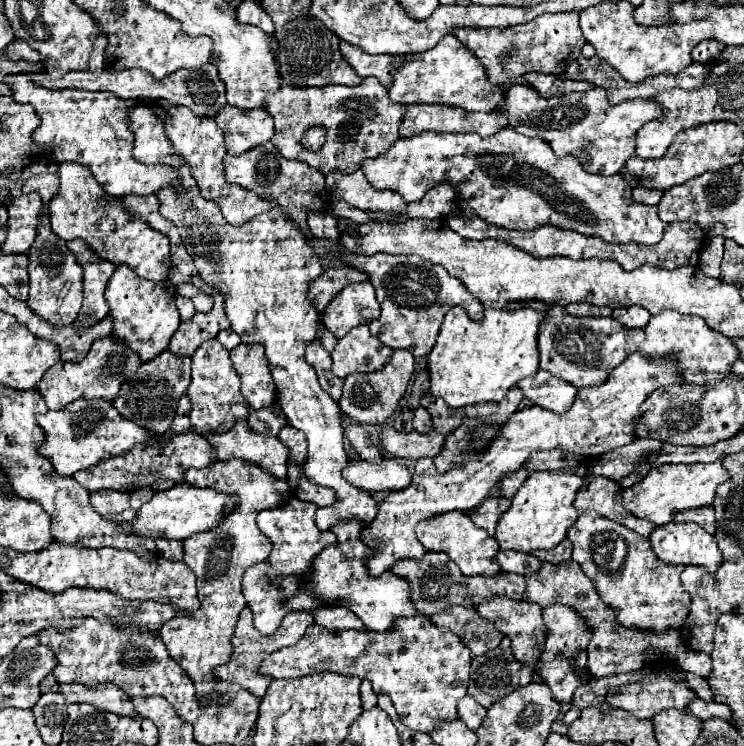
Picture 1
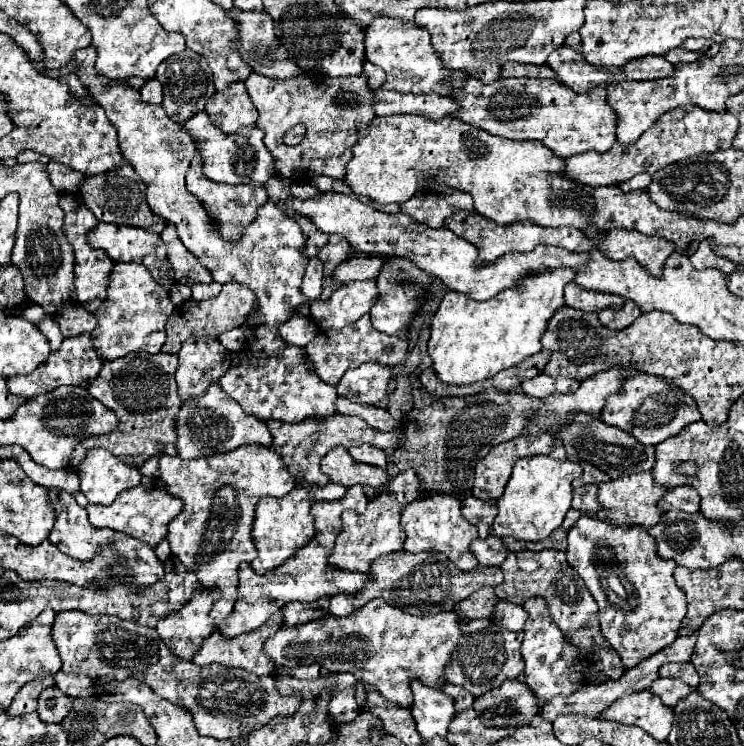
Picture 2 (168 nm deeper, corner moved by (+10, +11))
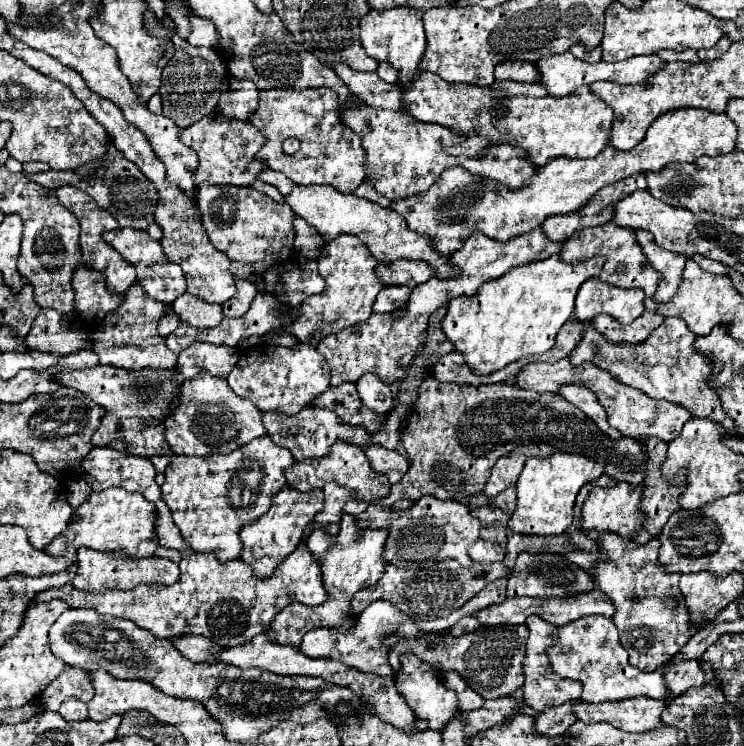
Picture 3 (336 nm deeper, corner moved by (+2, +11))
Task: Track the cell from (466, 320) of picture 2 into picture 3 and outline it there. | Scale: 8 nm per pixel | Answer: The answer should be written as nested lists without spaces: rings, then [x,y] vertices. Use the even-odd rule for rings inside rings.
[[[552,255],[544,261],[534,261],[528,265],[520,265],[518,269],[510,269],[506,275],[502,275],[498,281],[490,281],[478,289],[476,295],[462,295],[448,303],[448,313],[442,319],[442,331],[448,337],[448,341],[454,345],[454,351],[458,351],[466,365],[478,373],[478,375],[490,375],[522,357],[530,357],[536,353],[546,353],[552,349],[556,333],[560,327],[574,315],[574,297],[580,285],[596,277],[604,265],[604,257],[592,257],[584,263],[568,265],[560,261],[558,255]]]

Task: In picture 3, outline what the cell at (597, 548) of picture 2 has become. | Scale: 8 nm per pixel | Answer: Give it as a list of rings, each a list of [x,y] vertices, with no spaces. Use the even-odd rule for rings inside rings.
[[[606,531],[598,537],[596,545],[598,553],[606,557],[594,563],[596,587],[614,601],[616,613],[612,621],[620,631],[622,645],[628,649],[630,665],[640,671],[654,671],[676,655],[692,637],[688,607],[678,589],[680,573],[668,573],[666,565],[658,561],[658,539],[640,545]]]

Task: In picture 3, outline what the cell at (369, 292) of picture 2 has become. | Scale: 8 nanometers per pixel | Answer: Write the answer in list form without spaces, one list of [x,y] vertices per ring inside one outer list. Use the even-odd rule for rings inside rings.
[[[386,285],[386,287],[378,293],[378,297],[376,297],[376,301],[374,301],[372,311],[374,311],[374,313],[390,313],[390,311],[398,309],[400,305],[404,305],[404,303],[408,301],[410,293],[412,293],[412,289],[410,289],[410,287]]]

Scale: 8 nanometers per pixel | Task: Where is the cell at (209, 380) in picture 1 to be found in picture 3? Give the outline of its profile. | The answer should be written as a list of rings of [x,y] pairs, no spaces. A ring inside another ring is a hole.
[[[196,341],[190,349],[180,351],[178,369],[184,379],[192,379],[198,373],[206,371],[214,377],[226,377],[240,359],[238,347],[228,345],[210,345],[204,341]]]

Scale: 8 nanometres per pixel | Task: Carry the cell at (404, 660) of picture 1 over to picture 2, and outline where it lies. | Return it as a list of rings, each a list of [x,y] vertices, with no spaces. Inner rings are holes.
[[[374,599],[346,617],[328,615],[306,625],[282,627],[266,641],[264,653],[270,655],[276,665],[284,667],[316,663],[330,671],[348,671],[356,679],[376,685],[386,699],[410,707],[410,679],[420,677],[426,685],[440,689],[444,685],[442,671],[460,635],[458,617],[452,611],[414,617],[382,599]]]

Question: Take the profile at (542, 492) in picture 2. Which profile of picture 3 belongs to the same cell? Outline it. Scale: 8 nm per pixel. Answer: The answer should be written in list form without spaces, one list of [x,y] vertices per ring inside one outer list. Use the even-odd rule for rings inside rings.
[[[570,453],[550,457],[528,457],[522,475],[516,481],[516,509],[508,519],[508,529],[532,535],[560,535],[572,523],[572,509],[580,487],[604,473],[594,459]]]

